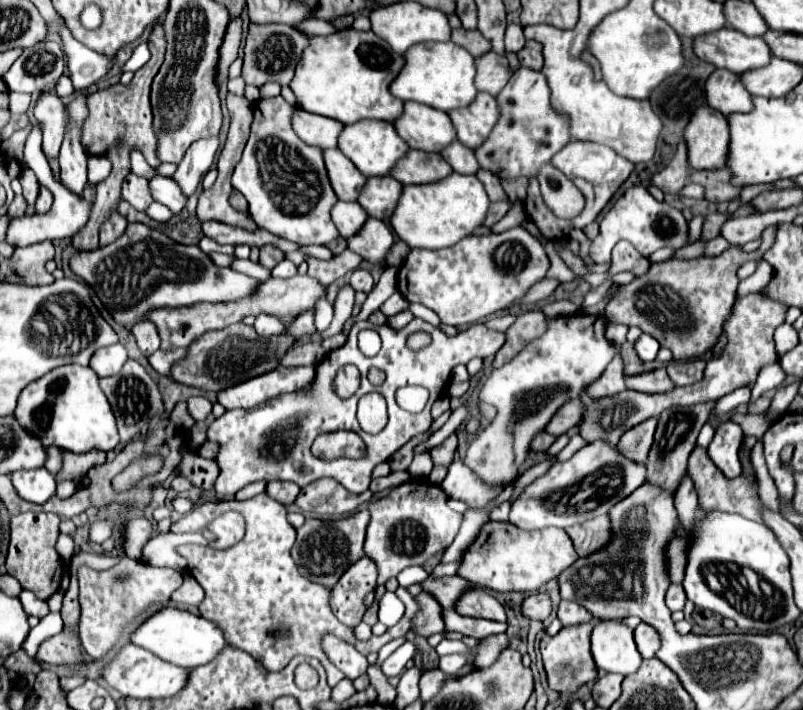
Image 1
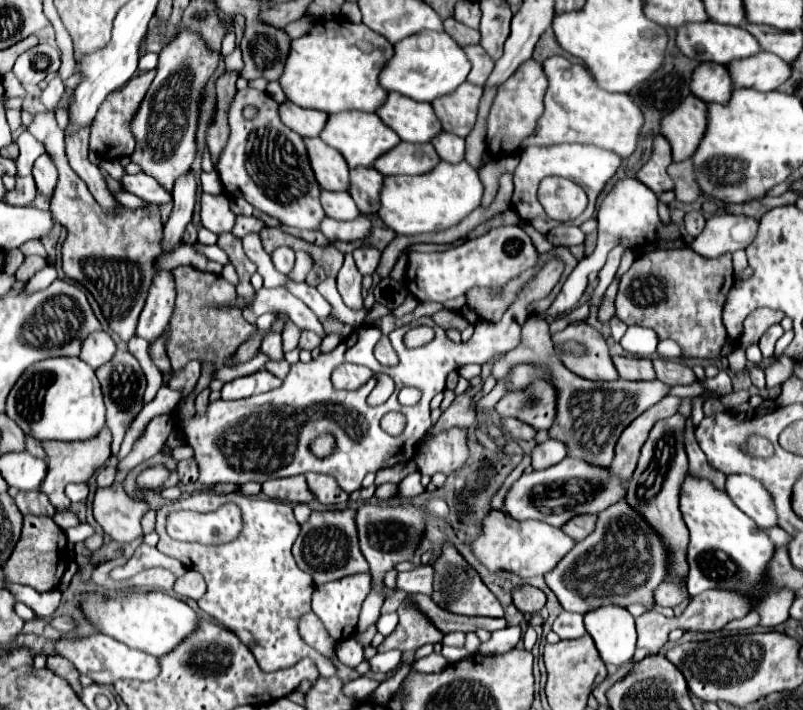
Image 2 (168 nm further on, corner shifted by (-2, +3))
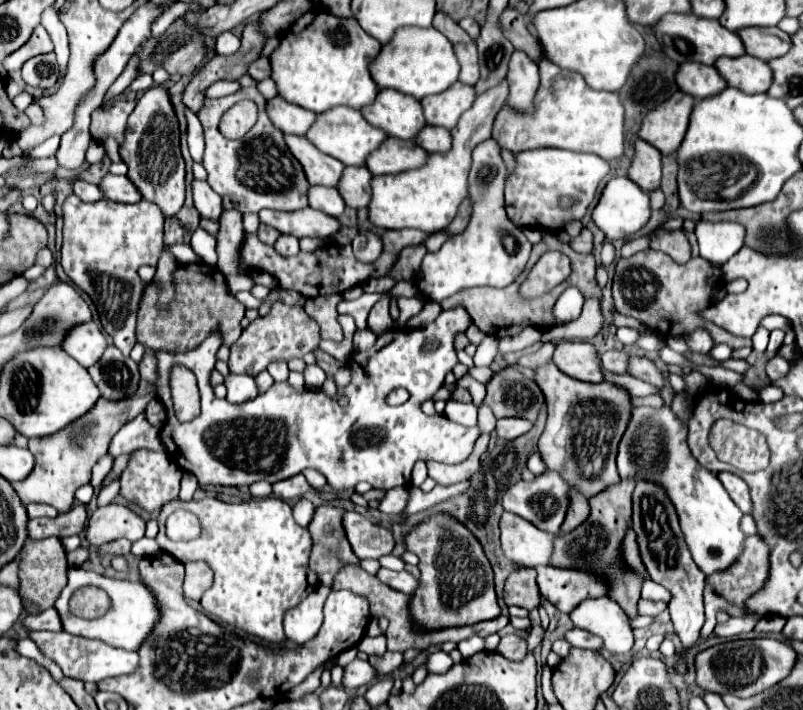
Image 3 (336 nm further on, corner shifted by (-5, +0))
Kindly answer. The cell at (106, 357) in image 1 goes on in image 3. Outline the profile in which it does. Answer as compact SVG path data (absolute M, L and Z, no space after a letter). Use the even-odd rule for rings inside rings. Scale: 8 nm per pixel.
M88 322L88 326L78 326L68 334L68 342L64 342L62 350L68 352L76 362L80 362L84 368L94 366L104 350L108 348L106 336L100 332L96 322Z

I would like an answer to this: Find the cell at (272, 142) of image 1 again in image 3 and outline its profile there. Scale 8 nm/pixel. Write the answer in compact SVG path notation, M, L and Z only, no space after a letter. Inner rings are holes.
M240 88L232 96L208 100L204 108L198 114L204 134L206 134L206 150L204 150L204 168L208 172L208 184L212 186L214 192L218 192L224 200L224 206L240 210L242 214L248 212L258 212L262 208L270 210L282 210L282 212L292 212L292 210L304 210L308 208L308 180L306 174L300 166L300 162L292 156L284 142L284 134L272 124L272 120L266 114L266 100L258 92L258 88ZM240 100L254 100L258 104L258 122L254 128L242 138L242 140L228 140L220 134L218 124L222 114L234 106Z

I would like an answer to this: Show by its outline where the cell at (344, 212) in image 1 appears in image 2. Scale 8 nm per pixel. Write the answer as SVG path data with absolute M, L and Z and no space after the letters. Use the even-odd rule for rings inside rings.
M321 191L321 205L325 215L333 219L355 219L359 215L359 209L355 207L355 201L347 191Z

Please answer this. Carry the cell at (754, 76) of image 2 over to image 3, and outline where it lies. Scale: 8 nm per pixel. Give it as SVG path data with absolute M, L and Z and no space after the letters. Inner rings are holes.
M744 54L740 58L720 58L716 62L720 74L724 74L728 86L744 90L746 94L768 92L774 80L774 72L766 60Z

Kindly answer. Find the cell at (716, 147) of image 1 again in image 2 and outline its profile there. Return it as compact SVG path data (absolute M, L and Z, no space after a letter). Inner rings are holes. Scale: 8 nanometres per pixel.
M689 95L689 99L681 101L677 111L671 111L661 119L661 135L669 141L673 159L685 161L697 149L707 127L707 105Z

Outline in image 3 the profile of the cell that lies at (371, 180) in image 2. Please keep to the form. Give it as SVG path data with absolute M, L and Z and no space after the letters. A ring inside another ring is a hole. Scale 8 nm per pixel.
M364 166L360 168L344 168L344 174L340 178L340 186L338 192L342 194L346 206L350 208L368 208L370 200L372 200L372 172Z

